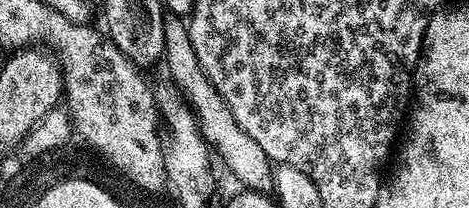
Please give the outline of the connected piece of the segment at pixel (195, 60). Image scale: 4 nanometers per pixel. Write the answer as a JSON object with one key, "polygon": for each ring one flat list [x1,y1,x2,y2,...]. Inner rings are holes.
{"polygon":[[179,16,166,17,163,40,165,41,163,66,169,69,168,77,172,84,181,91,182,97,193,110,201,135,210,147,215,148,216,157,219,156,225,161,226,168,242,182,242,187,264,192,272,191,275,170,269,157,265,155,263,148,259,148,259,144,255,144,255,140,251,140,251,136,247,136,247,132,243,132,243,128,239,128,235,116,231,116,231,108,227,108,215,84,211,84,207,72,203,72,199,56,195,56,195,48,191,44,186,21]]}

